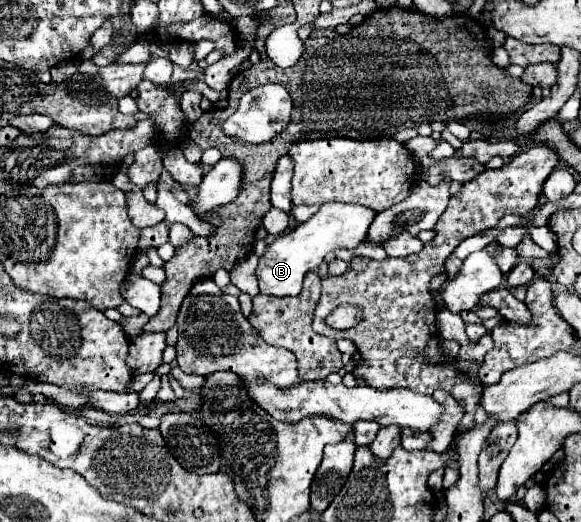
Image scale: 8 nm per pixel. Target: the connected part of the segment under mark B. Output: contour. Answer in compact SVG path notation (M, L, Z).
M339 201L323 203L321 209L309 221L297 225L293 231L277 237L273 243L267 245L265 255L259 259L257 265L257 279L261 293L277 297L301 293L305 273L317 269L327 253L335 253L337 249L355 249L361 241L365 241L369 225L373 223L375 215L377 211L365 205L339 203Z

